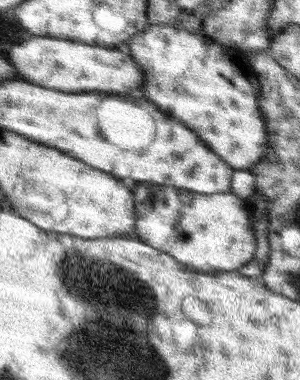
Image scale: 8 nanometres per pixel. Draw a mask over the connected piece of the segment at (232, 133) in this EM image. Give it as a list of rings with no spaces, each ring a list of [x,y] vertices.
[[[173,24],[150,25],[137,37],[129,38],[124,50],[137,62],[144,73],[144,84],[140,87],[143,97],[154,106],[183,122],[189,129],[206,142],[209,149],[225,161],[233,170],[248,170],[257,165],[267,155],[268,135],[265,120],[257,103],[260,85],[247,61],[244,52],[226,48],[217,40],[203,32],[192,32],[183,26]]]

